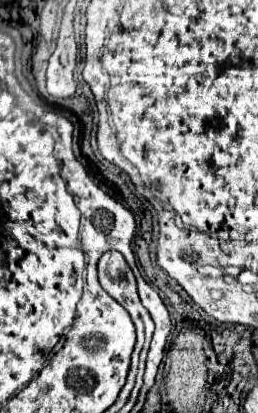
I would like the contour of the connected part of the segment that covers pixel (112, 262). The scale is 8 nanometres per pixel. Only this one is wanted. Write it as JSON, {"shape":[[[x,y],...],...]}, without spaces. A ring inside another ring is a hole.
{"shape":[[[103,253],[103,257],[99,259],[99,283],[113,299],[117,299],[129,311],[133,323],[137,325],[139,347],[143,347],[143,321],[151,321],[151,315],[139,299],[135,275],[121,253]]]}

